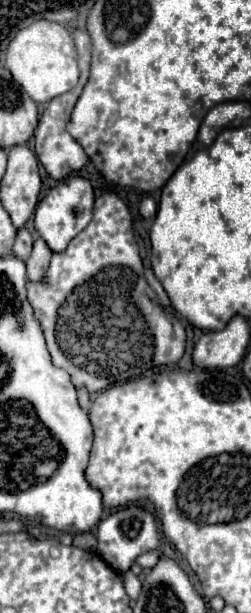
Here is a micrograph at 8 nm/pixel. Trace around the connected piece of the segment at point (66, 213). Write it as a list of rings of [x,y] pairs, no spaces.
[[[70,176],[58,186],[54,186],[38,204],[36,214],[34,214],[34,226],[36,232],[46,240],[52,252],[62,252],[68,242],[82,232],[88,222],[92,220],[92,206],[94,206],[94,190],[90,182],[82,176]]]

